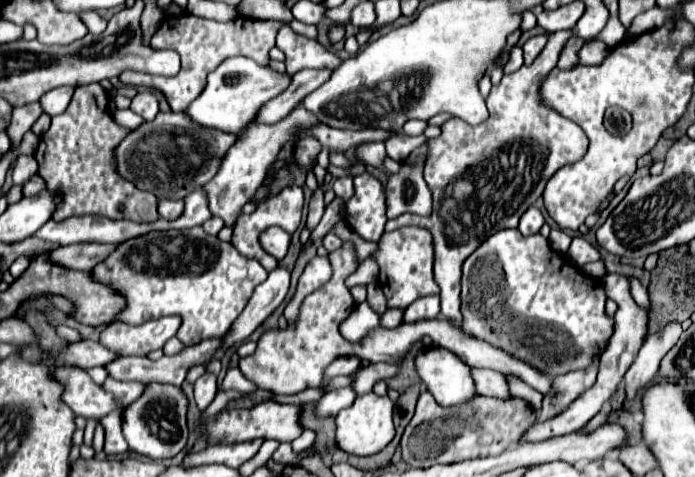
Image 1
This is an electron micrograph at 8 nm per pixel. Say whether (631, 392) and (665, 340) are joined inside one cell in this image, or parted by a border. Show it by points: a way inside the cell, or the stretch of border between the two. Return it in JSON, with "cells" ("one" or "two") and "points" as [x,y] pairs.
{"cells":"one","points":[[641,363]]}

